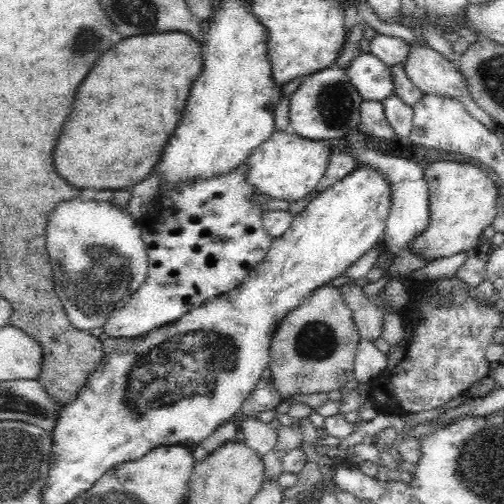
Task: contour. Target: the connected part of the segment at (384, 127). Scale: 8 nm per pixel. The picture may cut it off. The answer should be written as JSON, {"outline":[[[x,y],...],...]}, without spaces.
{"outline":[[[367,100],[360,105],[360,122],[358,131],[368,136],[392,139],[395,135],[392,125],[386,119],[382,101]]]}

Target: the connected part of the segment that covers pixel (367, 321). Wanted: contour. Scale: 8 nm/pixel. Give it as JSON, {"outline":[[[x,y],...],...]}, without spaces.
{"outline":[[[336,282],[340,288],[345,304],[353,313],[352,319],[355,323],[358,336],[361,340],[373,342],[382,337],[383,315],[385,314],[378,307],[374,306],[363,294],[362,283]]]}

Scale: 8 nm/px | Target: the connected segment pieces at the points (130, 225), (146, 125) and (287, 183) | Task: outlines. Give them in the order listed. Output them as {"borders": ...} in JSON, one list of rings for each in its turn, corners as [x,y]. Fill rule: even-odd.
{"borders":[[[[60,202],[48,216],[46,250],[52,264],[55,294],[73,328],[90,331],[104,327],[114,312],[124,308],[144,282],[148,256],[136,220],[108,202]]],[[[166,32],[166,34],[152,34],[152,36],[132,36],[132,38],[126,38],[122,42],[118,42],[116,46],[112,46],[110,50],[106,50],[98,62],[94,64],[94,68],[88,72],[88,76],[84,78],[84,82],[80,84],[78,88],[78,94],[76,94],[76,102],[74,102],[74,110],[70,114],[70,118],[66,120],[64,124],[64,130],[58,138],[58,144],[54,148],[54,164],[56,164],[56,172],[68,180],[72,186],[76,188],[96,188],[96,190],[102,190],[102,188],[130,188],[138,182],[142,182],[150,172],[152,168],[160,162],[160,156],[162,156],[162,150],[164,150],[164,144],[168,142],[168,136],[172,136],[184,108],[186,108],[186,100],[188,100],[188,94],[190,94],[190,88],[194,84],[194,80],[198,78],[198,74],[202,72],[202,50],[204,47],[201,43],[188,36],[188,34],[182,34],[182,32]]],[[[276,130],[247,158],[246,179],[256,192],[268,194],[270,199],[294,202],[315,190],[324,176],[332,153],[327,141],[308,140],[290,130]]]]}

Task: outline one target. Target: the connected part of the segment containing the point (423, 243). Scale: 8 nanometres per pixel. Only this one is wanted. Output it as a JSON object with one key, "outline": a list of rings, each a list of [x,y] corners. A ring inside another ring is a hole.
{"outline":[[[434,162],[424,171],[428,185],[430,220],[422,234],[416,236],[407,250],[433,261],[458,253],[474,252],[478,236],[499,215],[500,189],[486,172],[477,165],[465,162]]]}

